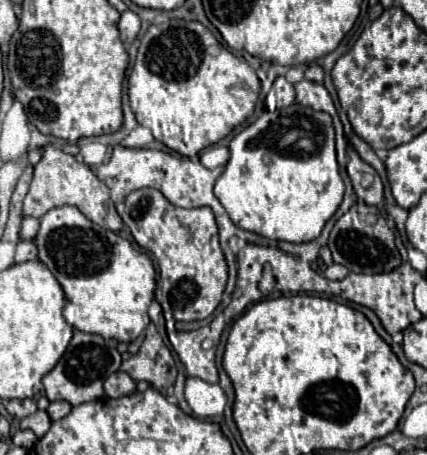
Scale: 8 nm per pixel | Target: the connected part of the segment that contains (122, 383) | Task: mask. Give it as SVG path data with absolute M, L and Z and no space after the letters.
M114 372L104 380L104 396L108 398L120 398L126 394L132 394L136 390L136 384L126 372Z

